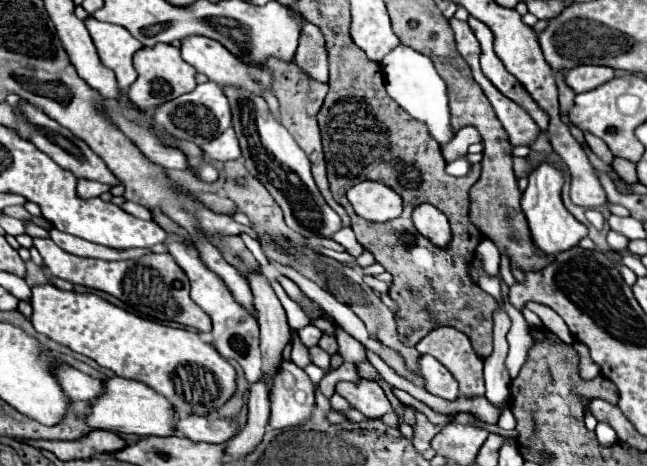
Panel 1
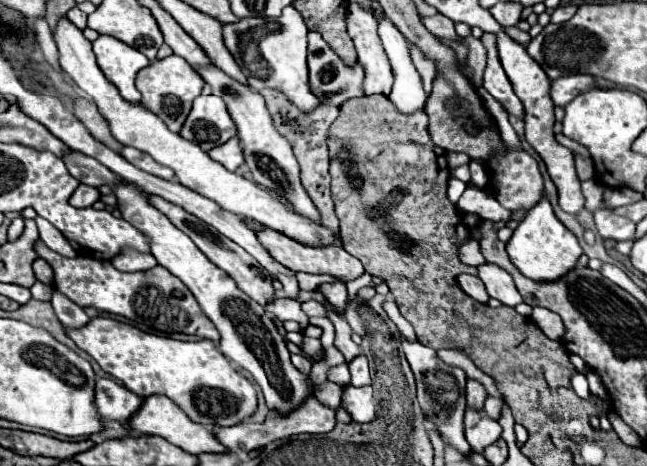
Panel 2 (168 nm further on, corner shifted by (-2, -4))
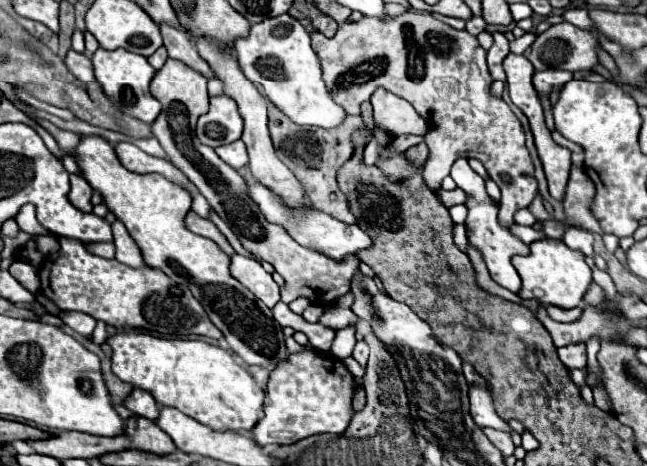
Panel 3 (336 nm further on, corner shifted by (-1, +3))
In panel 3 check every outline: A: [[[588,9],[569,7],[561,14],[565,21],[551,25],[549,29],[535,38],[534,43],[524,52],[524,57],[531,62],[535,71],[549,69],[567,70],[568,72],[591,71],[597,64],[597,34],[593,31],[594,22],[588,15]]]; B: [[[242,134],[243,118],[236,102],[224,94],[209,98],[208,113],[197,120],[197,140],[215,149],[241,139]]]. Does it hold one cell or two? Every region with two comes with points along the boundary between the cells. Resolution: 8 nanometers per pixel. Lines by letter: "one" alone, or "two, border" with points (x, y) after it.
A: two, border (565, 21), (581, 29), (592, 31)
B: one

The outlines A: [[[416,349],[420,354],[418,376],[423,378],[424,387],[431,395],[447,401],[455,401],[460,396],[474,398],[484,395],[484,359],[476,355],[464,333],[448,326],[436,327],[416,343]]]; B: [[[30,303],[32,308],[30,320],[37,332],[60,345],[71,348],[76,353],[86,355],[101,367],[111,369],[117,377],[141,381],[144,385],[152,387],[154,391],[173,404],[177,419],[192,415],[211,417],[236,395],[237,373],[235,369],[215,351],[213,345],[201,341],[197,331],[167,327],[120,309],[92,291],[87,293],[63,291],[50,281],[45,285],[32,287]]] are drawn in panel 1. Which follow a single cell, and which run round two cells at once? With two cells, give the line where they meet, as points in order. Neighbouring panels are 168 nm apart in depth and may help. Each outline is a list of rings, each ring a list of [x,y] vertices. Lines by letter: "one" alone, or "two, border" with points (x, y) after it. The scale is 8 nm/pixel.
A: two, border (420, 355), (426, 353), (434, 356), (457, 381), (460, 395)
B: one

